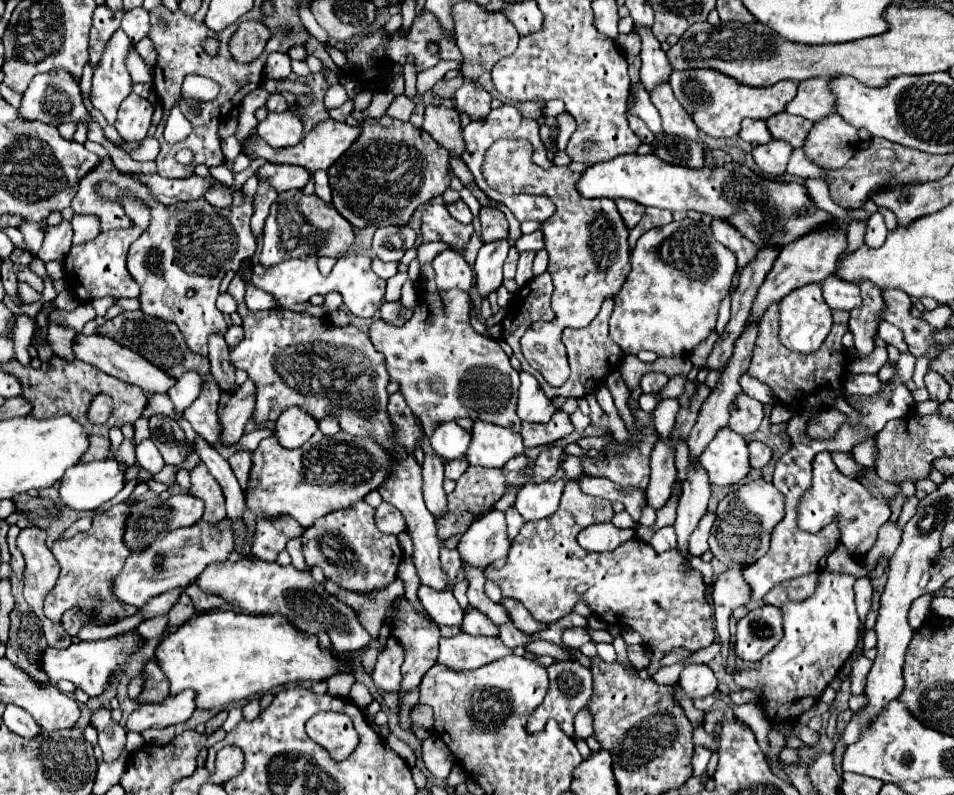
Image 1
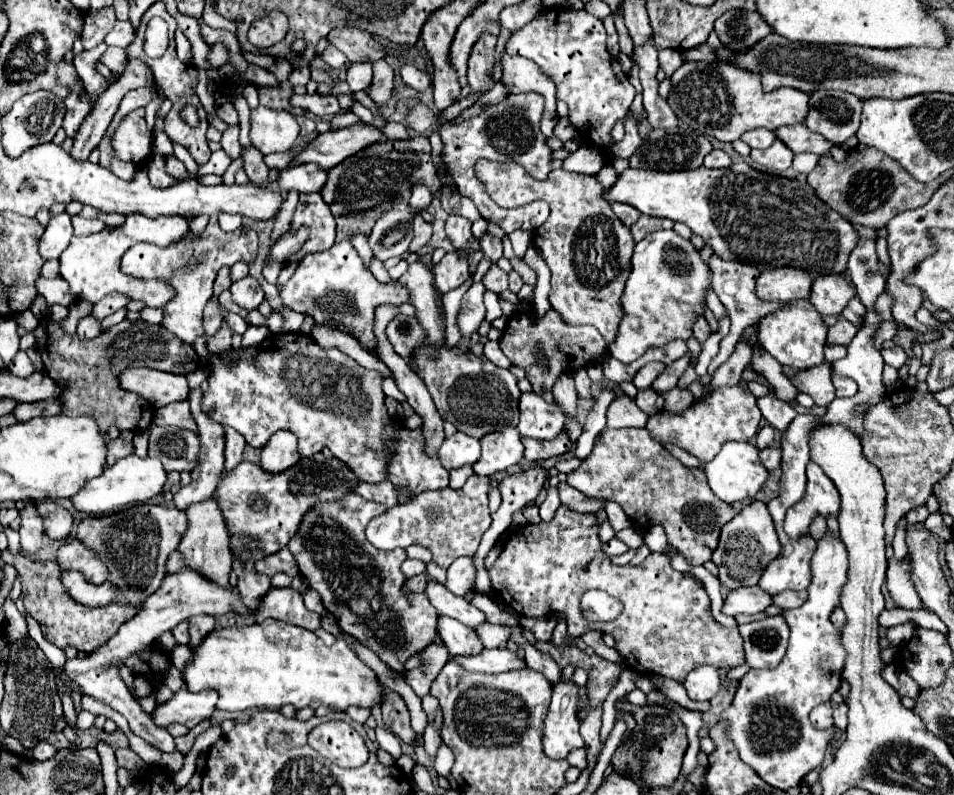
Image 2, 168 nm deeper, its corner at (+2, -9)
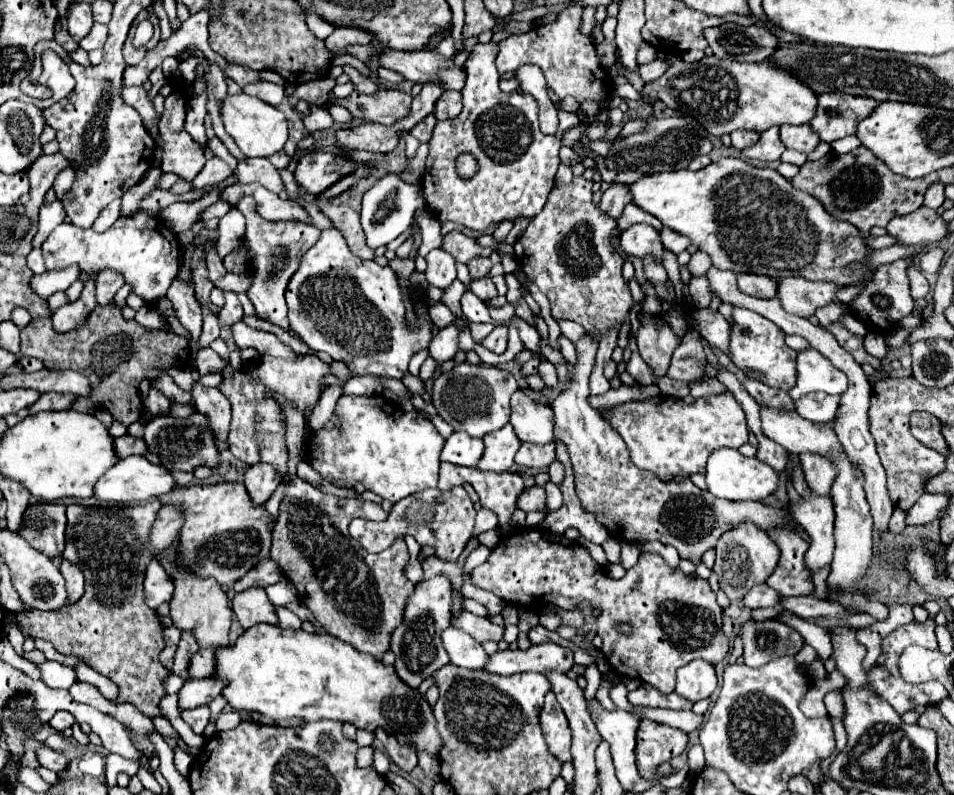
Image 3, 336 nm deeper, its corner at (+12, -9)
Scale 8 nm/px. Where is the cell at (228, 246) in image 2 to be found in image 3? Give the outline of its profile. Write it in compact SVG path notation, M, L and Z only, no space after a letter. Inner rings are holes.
M174 280L174 284L168 288L168 298L176 308L180 324L192 334L192 340L198 340L202 332L202 310L194 300L194 284Z

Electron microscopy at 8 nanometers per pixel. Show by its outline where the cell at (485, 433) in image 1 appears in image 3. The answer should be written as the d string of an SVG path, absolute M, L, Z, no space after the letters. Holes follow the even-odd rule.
M506 424L504 428L486 434L484 444L486 444L484 456L476 468L488 470L488 472L506 472L508 468L514 466L514 456L522 442L516 436L514 428Z

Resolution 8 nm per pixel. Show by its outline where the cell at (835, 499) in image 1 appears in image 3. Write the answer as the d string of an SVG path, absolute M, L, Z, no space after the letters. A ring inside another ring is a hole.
M802 454L800 462L810 488L818 494L828 494L836 478L836 468L832 466L832 462L828 462L828 458L820 454Z

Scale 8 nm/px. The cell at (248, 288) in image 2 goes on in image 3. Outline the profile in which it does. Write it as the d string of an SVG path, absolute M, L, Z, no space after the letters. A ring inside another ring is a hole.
M226 292L224 298L226 298L226 304L222 306L222 310L218 314L218 320L220 320L220 326L228 326L230 328L232 324L242 320L244 312L242 312L242 306L240 306L238 296L234 292Z

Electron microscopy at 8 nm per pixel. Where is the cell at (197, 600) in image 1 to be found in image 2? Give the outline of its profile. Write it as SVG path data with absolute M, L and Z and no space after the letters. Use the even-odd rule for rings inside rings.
M198 614L198 616L190 616L190 648L198 646L198 642L202 642L202 638L216 628L216 618L210 614Z

